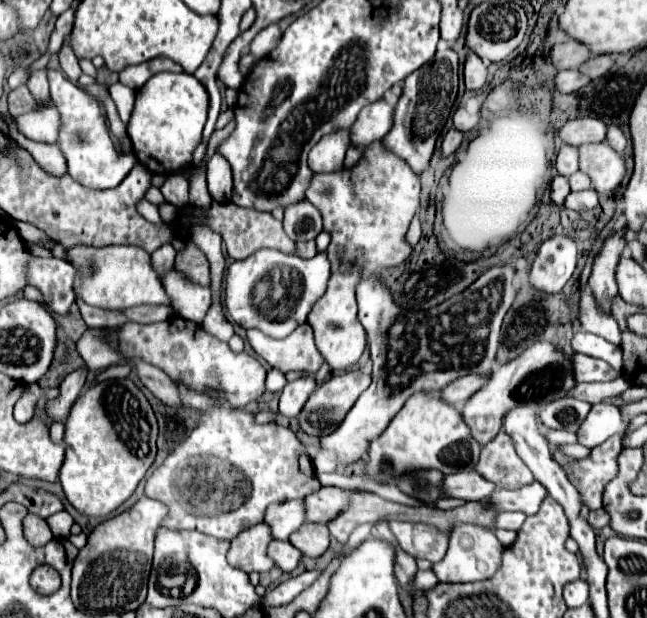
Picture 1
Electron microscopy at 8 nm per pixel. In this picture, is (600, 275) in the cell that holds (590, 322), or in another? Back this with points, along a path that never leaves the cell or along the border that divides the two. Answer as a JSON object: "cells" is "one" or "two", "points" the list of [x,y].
{"cells":"two","points":[[588,284],[590,286],[591,292],[596,296],[597,302],[600,304],[600,307],[606,313],[610,313]]}

